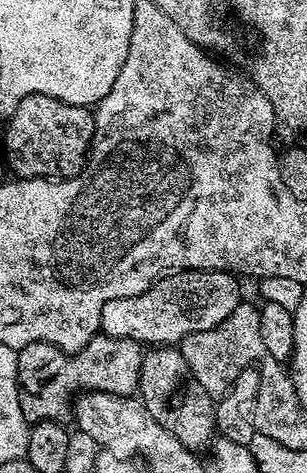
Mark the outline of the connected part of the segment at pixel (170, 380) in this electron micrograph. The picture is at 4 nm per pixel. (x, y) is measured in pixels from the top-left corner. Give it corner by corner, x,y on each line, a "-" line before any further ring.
151,348
143,355
139,373
138,397
147,414
167,433
172,433
187,450
200,452
212,445
217,437
216,403
197,384
197,376
185,364
182,349

